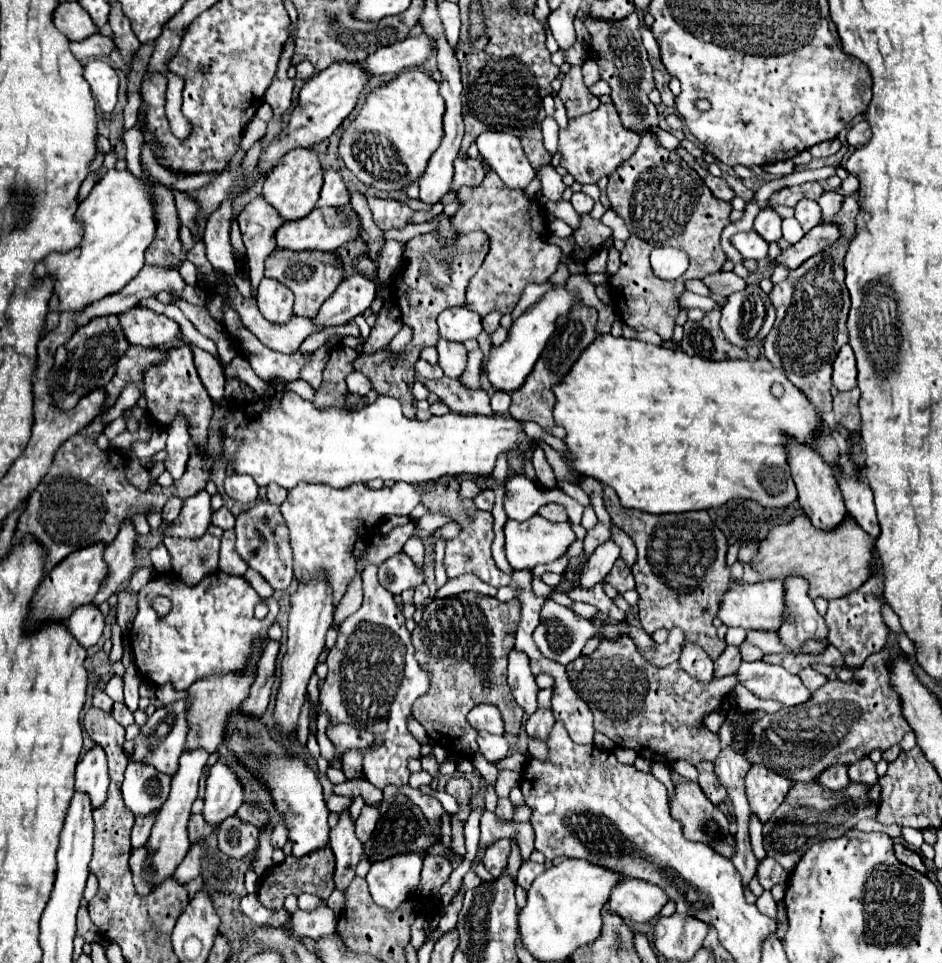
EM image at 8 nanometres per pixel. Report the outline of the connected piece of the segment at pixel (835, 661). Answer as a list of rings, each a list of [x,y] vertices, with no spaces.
[[[832,644],[820,656],[812,656],[810,662],[820,662],[820,664],[826,664],[826,666],[844,666],[844,660],[842,660],[840,650],[834,648]]]

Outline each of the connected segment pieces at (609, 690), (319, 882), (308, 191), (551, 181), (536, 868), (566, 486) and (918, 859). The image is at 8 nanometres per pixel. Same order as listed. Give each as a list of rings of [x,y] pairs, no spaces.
[[[628,636],[604,640],[596,654],[602,658],[578,658],[566,668],[572,688],[590,706],[598,732],[606,734],[620,748],[636,750],[638,756],[650,762],[672,764],[686,760],[698,764],[702,760],[716,760],[720,754],[720,736],[710,732],[702,720],[706,714],[718,710],[722,698],[740,686],[736,674],[700,684],[688,676],[680,664],[666,668],[652,666]]]
[[[326,846],[320,850],[320,860],[308,860],[308,862],[298,862],[294,858],[286,858],[282,864],[272,866],[258,882],[258,898],[266,908],[284,908],[284,898],[288,894],[302,894],[310,892],[320,896],[322,900],[328,900],[328,896],[334,892],[334,854]]]
[[[296,148],[284,154],[278,164],[272,168],[272,172],[266,176],[262,196],[268,204],[272,204],[284,220],[298,220],[304,218],[318,200],[320,188],[322,188],[322,164],[318,160],[318,154],[312,148]]]
[[[548,164],[544,168],[538,168],[536,176],[542,184],[542,194],[546,198],[550,198],[550,200],[560,200],[562,198],[564,182],[562,182],[562,176],[556,172],[556,168],[552,164]]]
[[[526,860],[526,862],[522,862],[522,866],[520,866],[520,870],[518,870],[516,882],[518,882],[524,890],[528,890],[530,884],[534,882],[534,878],[540,876],[544,870],[546,870],[546,868],[544,868],[542,864],[536,864],[536,862],[532,862],[532,860]]]
[[[558,480],[557,486],[565,494],[580,502],[585,508],[591,506],[591,501],[589,496],[578,485],[571,484],[566,480]]]
[[[896,842],[896,844],[894,844],[894,852],[896,852],[896,858],[898,858],[902,864],[906,864],[906,866],[910,866],[910,868],[914,868],[914,870],[918,870],[918,872],[922,872],[922,874],[926,874],[926,866],[924,866],[922,856],[920,856],[918,852],[914,852],[914,850],[906,848],[906,846],[904,846],[904,844],[900,844],[900,842]]]

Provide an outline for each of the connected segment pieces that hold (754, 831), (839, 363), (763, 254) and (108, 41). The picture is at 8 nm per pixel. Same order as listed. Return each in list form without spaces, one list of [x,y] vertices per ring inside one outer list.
[[[756,814],[750,816],[750,840],[752,840],[752,850],[754,850],[756,858],[762,860],[766,856],[764,848],[762,848],[762,822],[758,820]]]
[[[848,344],[838,352],[838,356],[834,360],[832,382],[838,390],[852,390],[856,386],[856,360],[854,360],[854,352]]]
[[[754,230],[750,232],[738,232],[732,238],[732,244],[744,258],[754,258],[754,260],[766,260],[768,258],[768,242],[756,234]]]
[[[96,34],[96,36],[90,36],[86,40],[72,42],[70,48],[72,48],[76,58],[86,60],[86,58],[108,58],[116,50],[116,44],[112,38]]]

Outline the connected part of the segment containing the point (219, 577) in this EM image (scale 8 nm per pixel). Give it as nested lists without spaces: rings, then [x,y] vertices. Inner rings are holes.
[[[218,570],[212,572],[212,576],[204,576],[200,584],[186,586],[176,580],[174,574],[160,574],[138,594],[138,614],[130,630],[136,668],[156,686],[172,684],[174,690],[190,688],[202,676],[238,672],[238,668],[244,668],[244,658],[248,656],[252,642],[256,638],[268,638],[266,632],[274,624],[276,614],[278,602],[274,598],[260,598],[242,576]],[[158,596],[166,596],[172,602],[170,614],[158,616],[154,612],[150,602]],[[260,602],[270,610],[262,620],[254,616],[254,608]]]

